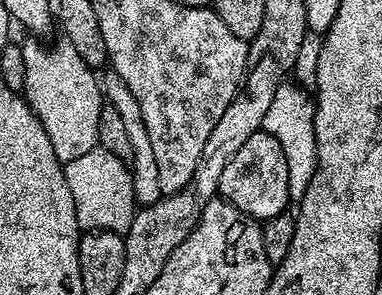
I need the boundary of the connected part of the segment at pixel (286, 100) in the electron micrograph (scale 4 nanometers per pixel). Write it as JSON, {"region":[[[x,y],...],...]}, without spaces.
{"region":[[[294,81],[280,83],[276,94],[272,96],[272,105],[268,113],[264,113],[262,122],[262,130],[276,137],[276,141],[280,141],[280,149],[284,149],[284,161],[288,161],[288,193],[294,201],[300,201],[304,197],[308,189],[308,181],[312,181],[318,164],[314,104],[315,100],[307,88],[299,86]]]}

